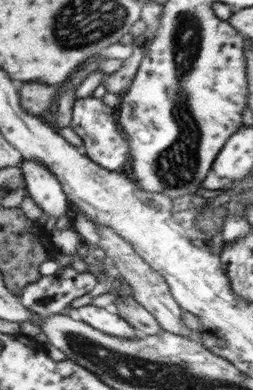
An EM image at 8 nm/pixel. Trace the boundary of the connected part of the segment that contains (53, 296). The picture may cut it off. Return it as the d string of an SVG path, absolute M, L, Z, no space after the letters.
M63 266L54 275L42 276L37 282L28 284L19 294L22 305L38 318L46 318L52 314L60 313L67 305L72 304L76 298L85 297L95 286L97 281L91 273L75 271L73 267Z

